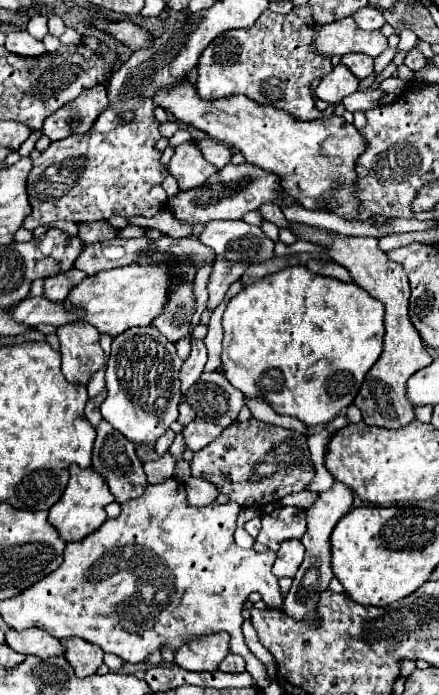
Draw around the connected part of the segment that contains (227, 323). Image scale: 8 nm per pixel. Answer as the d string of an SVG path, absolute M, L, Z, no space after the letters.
M295 265L295 267L285 267L273 275L267 275L263 279L259 279L257 283L241 289L235 297L231 297L231 301L227 303L227 309L223 313L223 369L225 369L225 377L229 379L229 383L233 387L237 387L239 391L243 391L245 397L261 397L265 399L279 415L291 415L301 419L305 425L325 425L331 419L335 419L339 413L343 413L355 399L367 371L373 367L373 363L379 359L381 351L383 351L383 305L373 299L365 289L361 289L355 283L343 283L339 279L331 279L331 277L323 277L317 273L311 273L307 267L303 265Z

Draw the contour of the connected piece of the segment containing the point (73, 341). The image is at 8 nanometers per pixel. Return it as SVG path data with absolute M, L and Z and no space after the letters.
M69 323L57 329L61 369L71 383L87 385L89 377L105 365L105 353L99 347L99 331L89 323Z

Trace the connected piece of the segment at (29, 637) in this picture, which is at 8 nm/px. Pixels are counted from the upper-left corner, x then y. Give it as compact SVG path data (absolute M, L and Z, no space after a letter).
M9 629L5 633L7 645L23 655L35 655L39 659L49 659L53 655L63 655L65 647L59 639L53 635L47 635L43 629L27 629L27 631L15 631Z

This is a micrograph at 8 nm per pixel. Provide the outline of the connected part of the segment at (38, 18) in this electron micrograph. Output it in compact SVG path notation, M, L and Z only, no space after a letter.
M35 15L35 17L29 21L27 31L29 31L37 41L43 41L43 37L47 35L47 17L45 17L45 15Z

